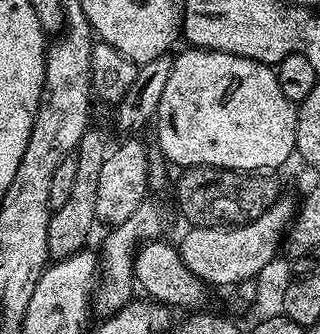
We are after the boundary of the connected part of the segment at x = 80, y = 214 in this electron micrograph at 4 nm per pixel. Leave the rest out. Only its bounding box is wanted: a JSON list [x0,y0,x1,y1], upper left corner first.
[48,128,110,260]

